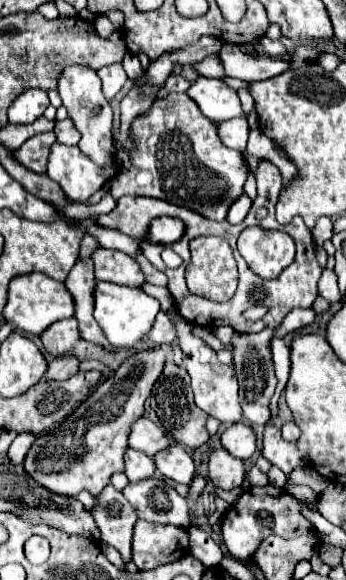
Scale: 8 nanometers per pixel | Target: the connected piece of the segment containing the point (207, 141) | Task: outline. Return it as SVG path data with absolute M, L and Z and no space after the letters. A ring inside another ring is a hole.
M167 94L131 122L129 136L135 142L131 168L111 180L111 196L151 196L185 206L207 220L223 222L229 206L243 194L249 168L243 154L223 146L213 120L201 114L187 94Z

